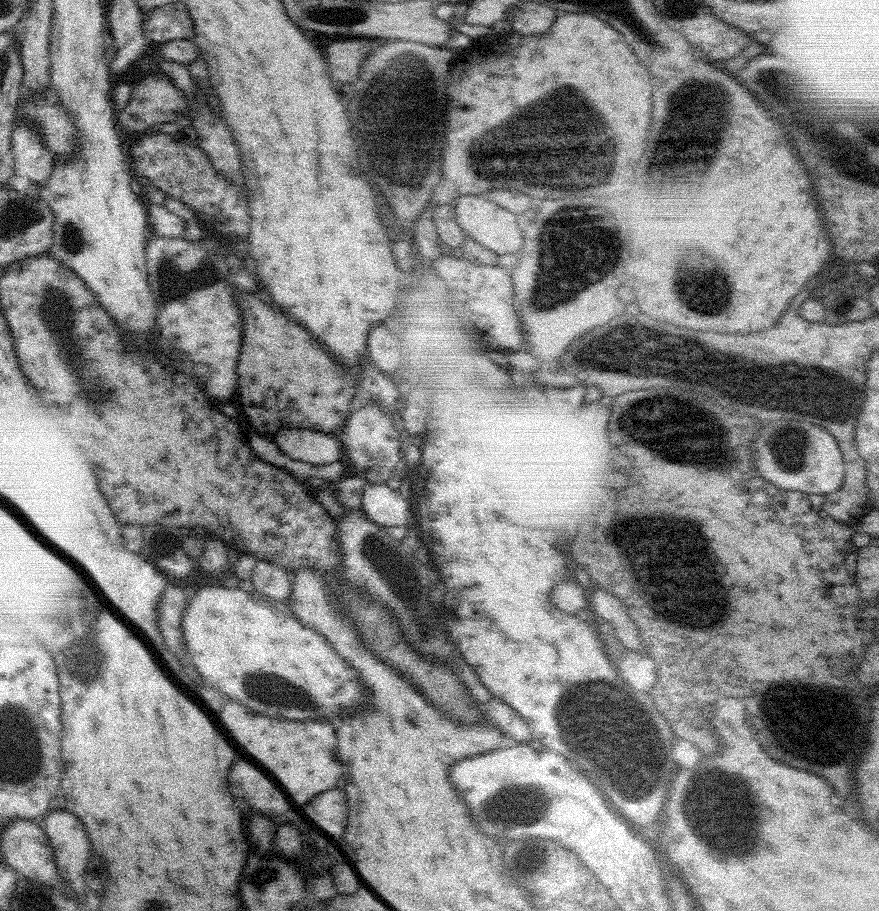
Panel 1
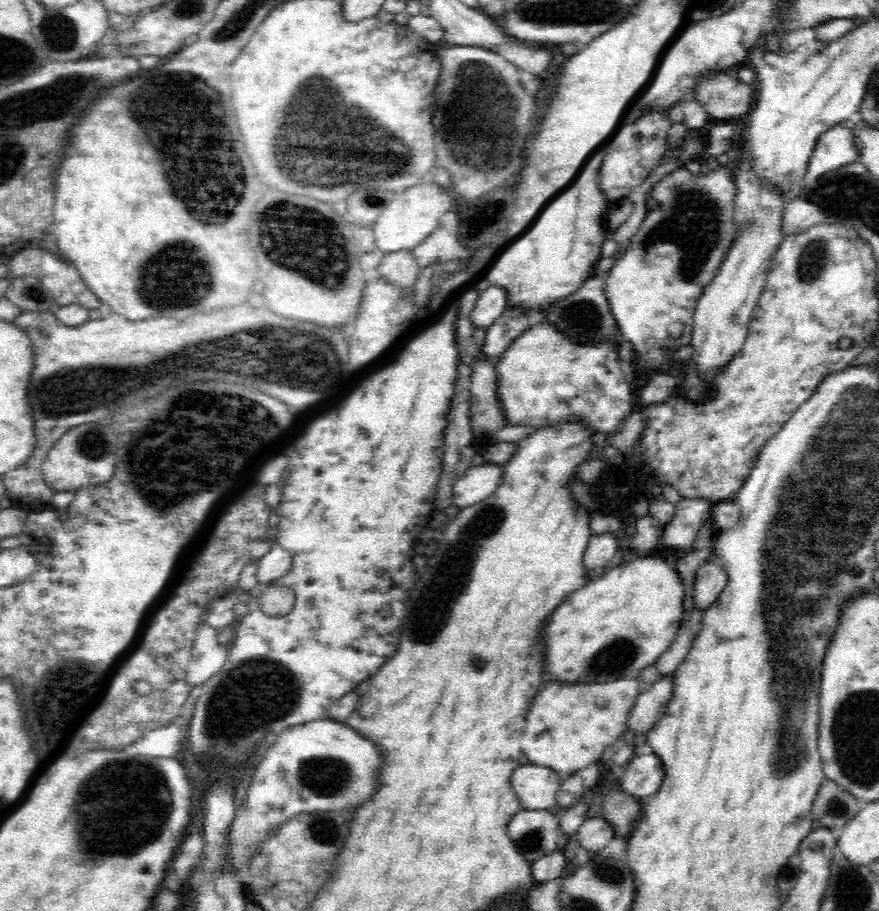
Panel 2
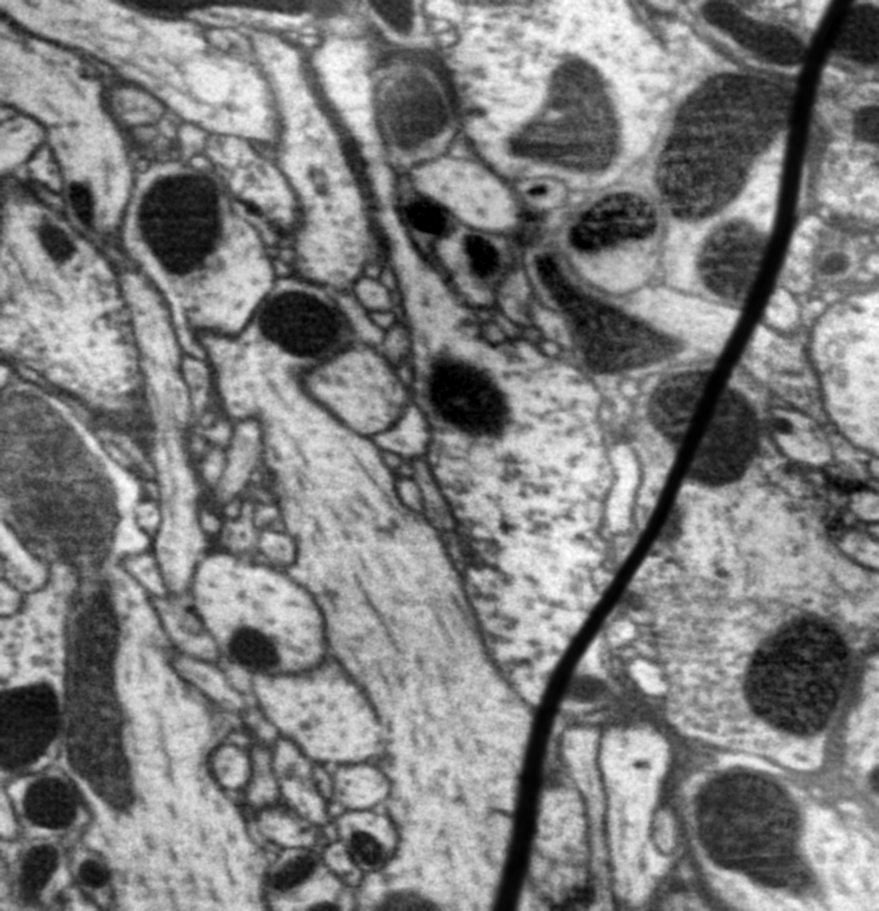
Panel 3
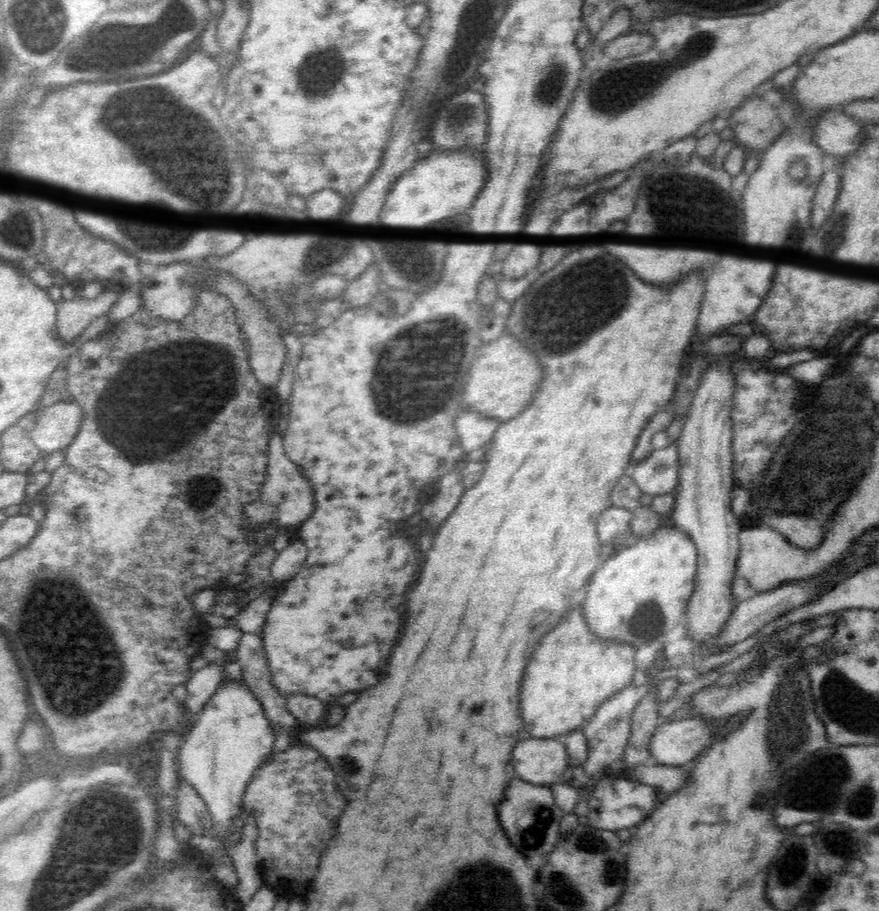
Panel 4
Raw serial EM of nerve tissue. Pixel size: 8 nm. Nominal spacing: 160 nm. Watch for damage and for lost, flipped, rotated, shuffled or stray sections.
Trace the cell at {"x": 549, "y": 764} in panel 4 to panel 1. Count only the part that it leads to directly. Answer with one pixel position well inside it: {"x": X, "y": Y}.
{"x": 327, "y": 815}

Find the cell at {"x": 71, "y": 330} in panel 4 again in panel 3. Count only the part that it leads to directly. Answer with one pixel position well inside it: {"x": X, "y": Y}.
{"x": 781, "y": 312}

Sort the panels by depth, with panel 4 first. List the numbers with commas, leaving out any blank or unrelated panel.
4, 3, 2, 1

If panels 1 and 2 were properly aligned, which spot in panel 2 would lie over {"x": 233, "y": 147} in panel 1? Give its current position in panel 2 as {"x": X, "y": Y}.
{"x": 630, "y": 132}

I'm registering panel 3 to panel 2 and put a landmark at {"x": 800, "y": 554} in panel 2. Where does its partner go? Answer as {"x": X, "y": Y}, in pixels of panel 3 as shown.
{"x": 77, "y": 560}

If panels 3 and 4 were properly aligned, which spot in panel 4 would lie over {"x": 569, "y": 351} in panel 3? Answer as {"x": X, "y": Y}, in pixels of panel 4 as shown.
{"x": 328, "y": 324}

